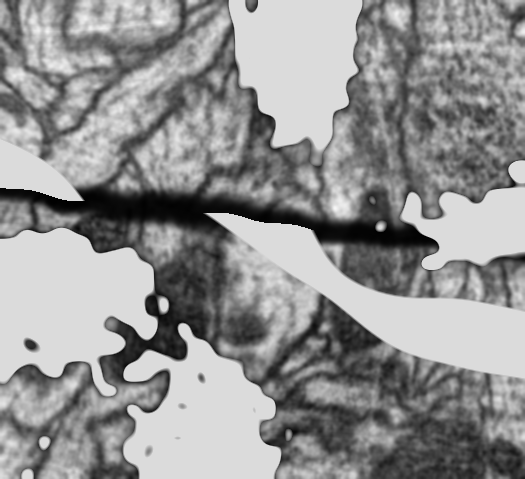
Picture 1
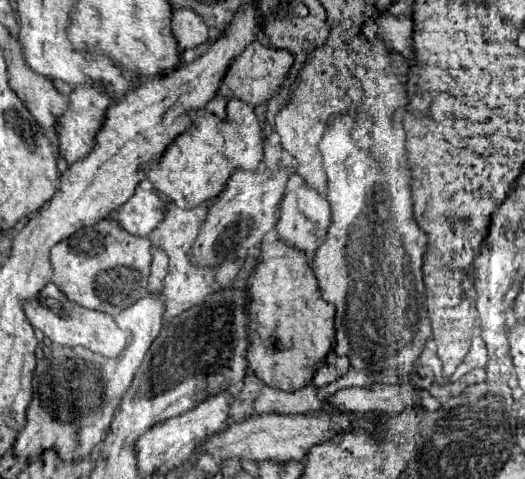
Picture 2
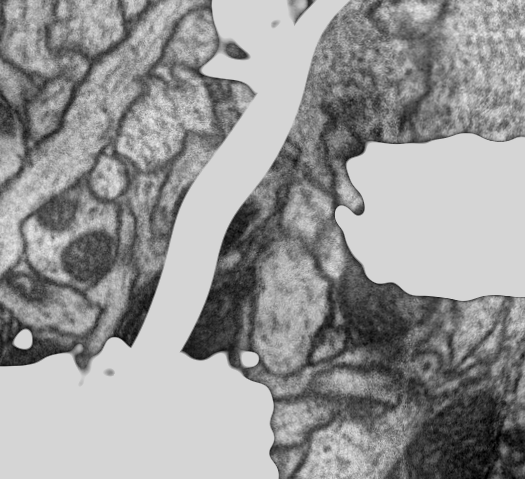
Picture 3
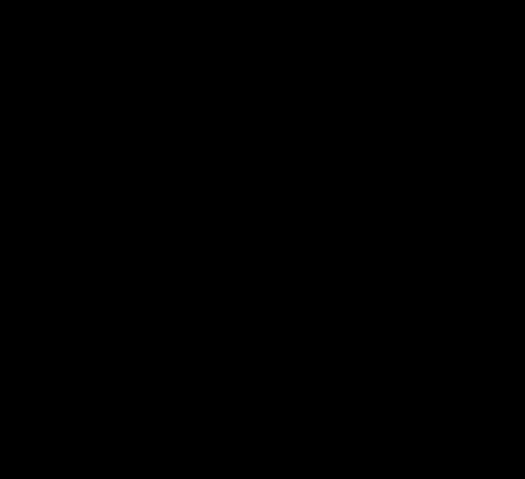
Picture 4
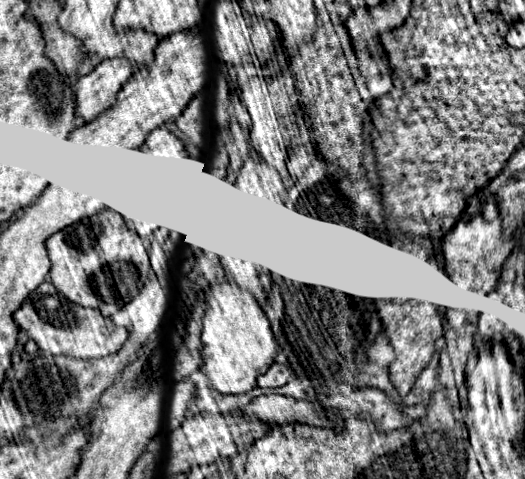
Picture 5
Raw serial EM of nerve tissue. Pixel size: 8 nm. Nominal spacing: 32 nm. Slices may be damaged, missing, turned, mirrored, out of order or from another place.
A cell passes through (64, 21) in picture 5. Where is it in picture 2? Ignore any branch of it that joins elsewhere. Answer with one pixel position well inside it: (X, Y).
(43, 7)

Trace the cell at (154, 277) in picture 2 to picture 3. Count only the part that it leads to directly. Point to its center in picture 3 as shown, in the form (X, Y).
(127, 232)

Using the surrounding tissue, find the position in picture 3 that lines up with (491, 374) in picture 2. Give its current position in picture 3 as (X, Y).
(495, 370)

